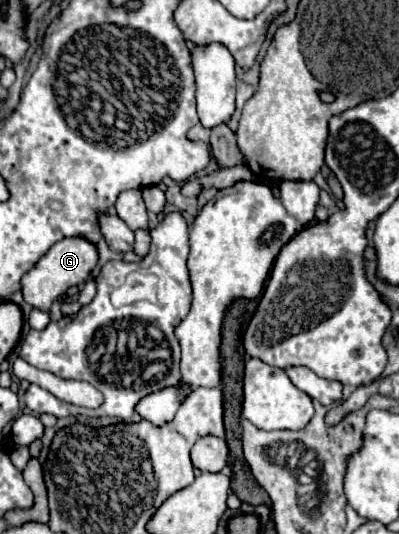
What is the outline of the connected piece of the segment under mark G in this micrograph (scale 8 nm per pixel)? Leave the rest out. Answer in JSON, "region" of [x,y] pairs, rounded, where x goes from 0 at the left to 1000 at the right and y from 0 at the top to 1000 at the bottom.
{"region":[[[175,444],[175,448],[155,448],[145,451],[90,496],[85,504],[75,504],[70,511],[60,511],[55,519],[55,552],[60,552],[60,564],[100,582],[125,582],[130,567],[155,556],[170,537],[180,534],[206,534],[216,530],[216,522],[226,519],[231,504],[241,500],[246,493],[246,470],[241,463],[206,448],[206,444]]]}

